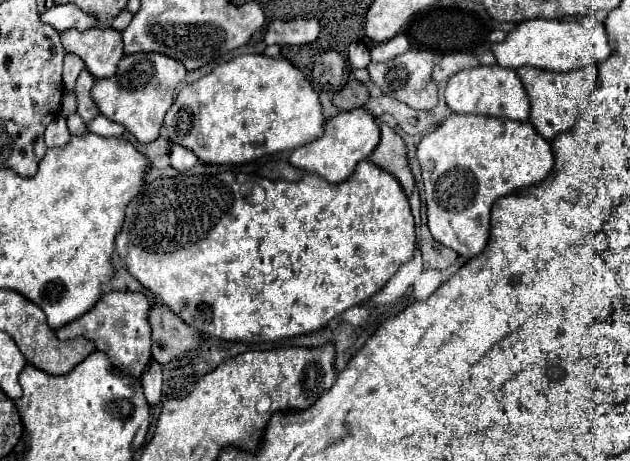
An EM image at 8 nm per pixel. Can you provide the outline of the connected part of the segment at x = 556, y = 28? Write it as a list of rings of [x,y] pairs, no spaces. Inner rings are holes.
[[[593,17],[573,19],[531,19],[519,23],[503,43],[493,45],[493,53],[501,67],[519,69],[523,65],[539,67],[547,71],[573,71],[591,63],[601,63],[609,57],[611,49],[603,23]]]

